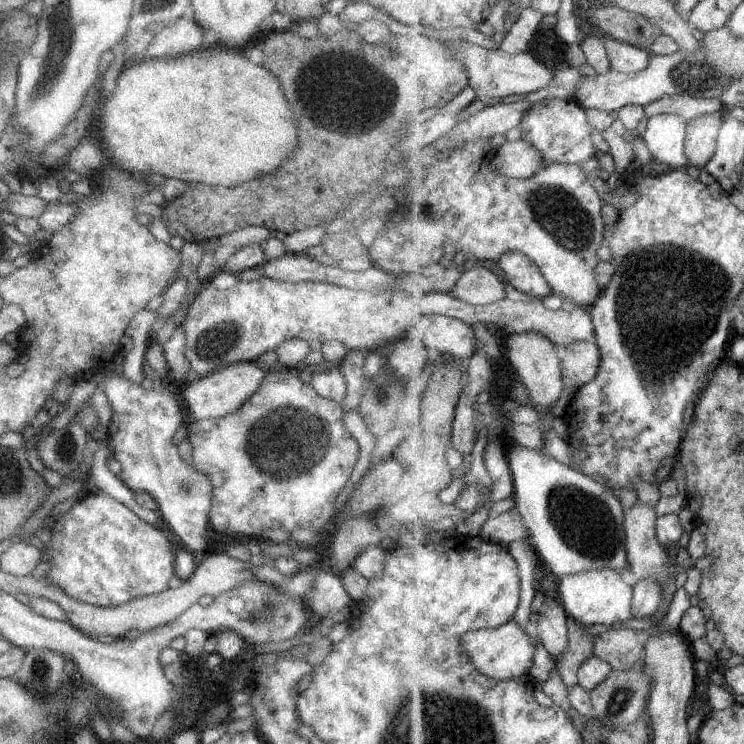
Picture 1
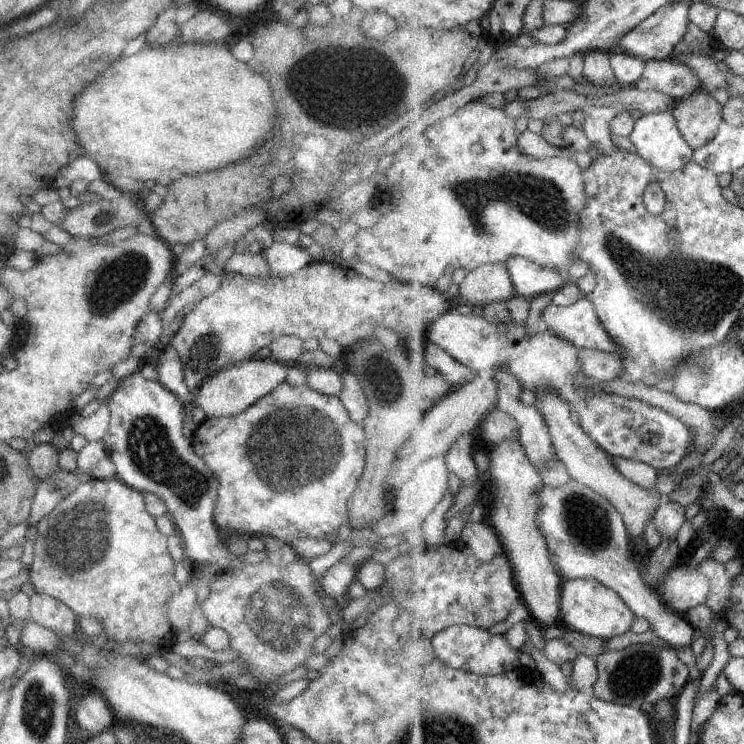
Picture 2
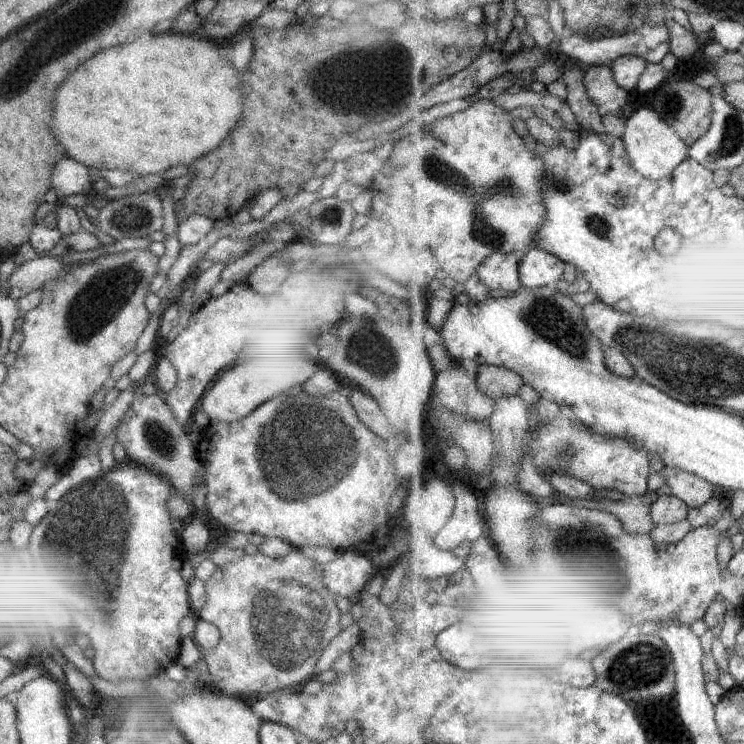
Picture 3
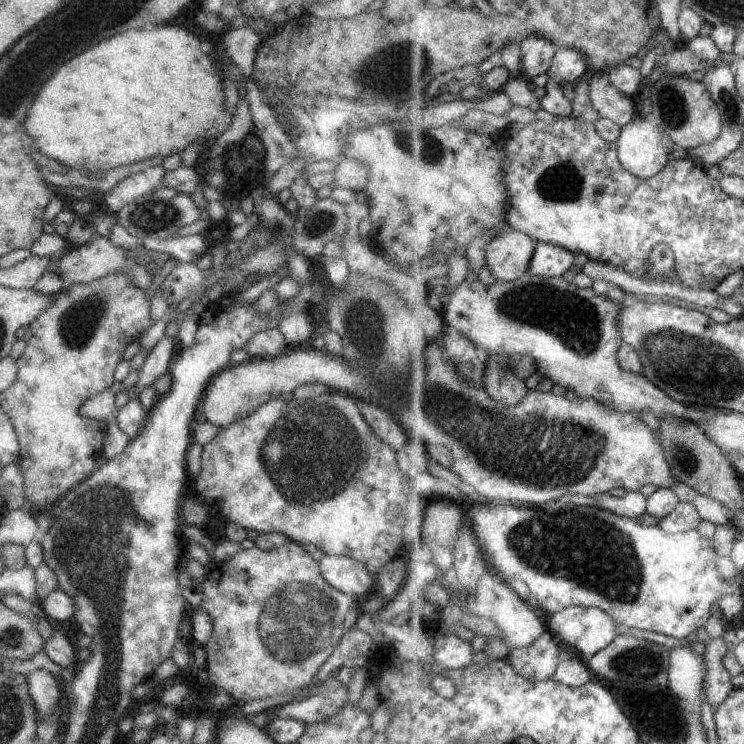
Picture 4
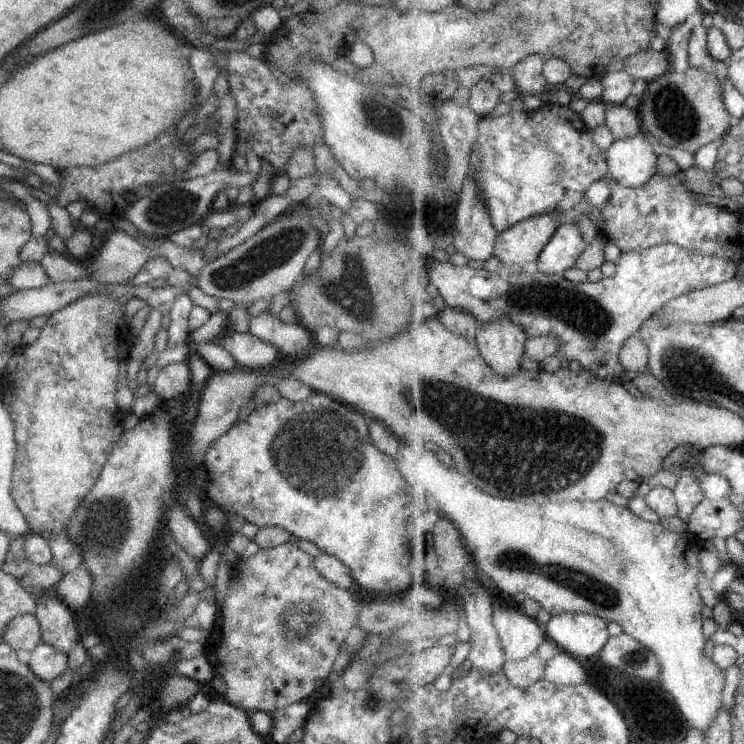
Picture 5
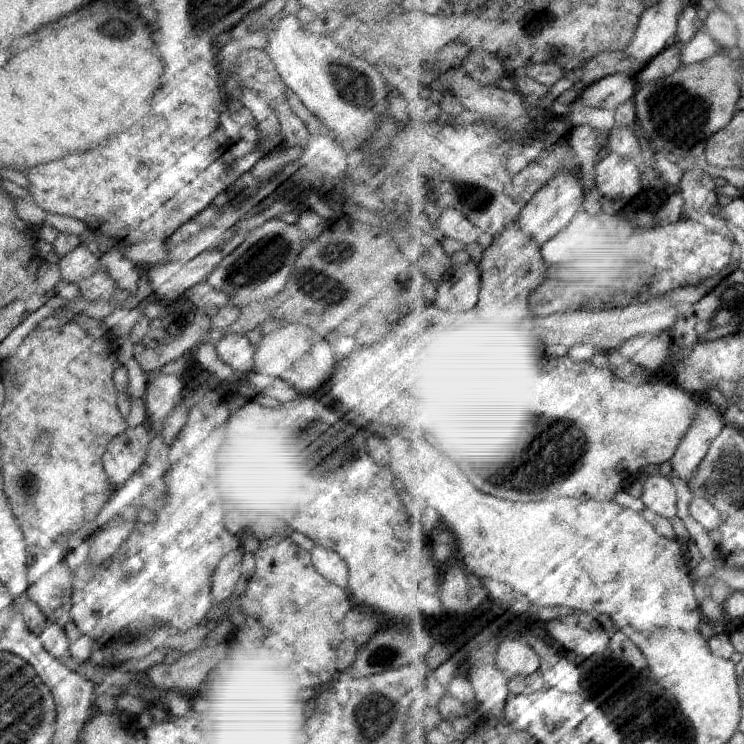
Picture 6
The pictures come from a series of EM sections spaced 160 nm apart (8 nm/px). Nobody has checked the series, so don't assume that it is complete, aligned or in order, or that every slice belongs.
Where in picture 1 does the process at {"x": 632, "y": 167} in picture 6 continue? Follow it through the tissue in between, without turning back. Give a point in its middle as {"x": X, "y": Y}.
{"x": 666, "y": 137}

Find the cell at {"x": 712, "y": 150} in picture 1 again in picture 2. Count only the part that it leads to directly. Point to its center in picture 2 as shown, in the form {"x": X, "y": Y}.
{"x": 700, "y": 117}

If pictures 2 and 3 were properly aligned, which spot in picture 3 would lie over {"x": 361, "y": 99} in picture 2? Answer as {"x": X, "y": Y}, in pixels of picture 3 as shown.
{"x": 361, "y": 99}

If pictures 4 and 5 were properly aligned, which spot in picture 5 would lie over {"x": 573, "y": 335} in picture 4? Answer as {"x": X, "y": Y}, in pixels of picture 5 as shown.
{"x": 573, "y": 335}

